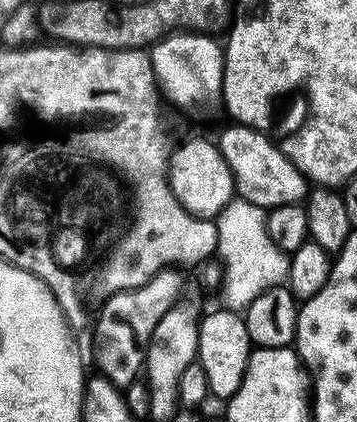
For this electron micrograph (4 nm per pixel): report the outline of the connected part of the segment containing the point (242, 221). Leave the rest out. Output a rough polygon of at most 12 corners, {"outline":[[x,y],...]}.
{"outline":[[233,197],[219,212],[220,294],[245,311],[290,273],[267,211]]}

